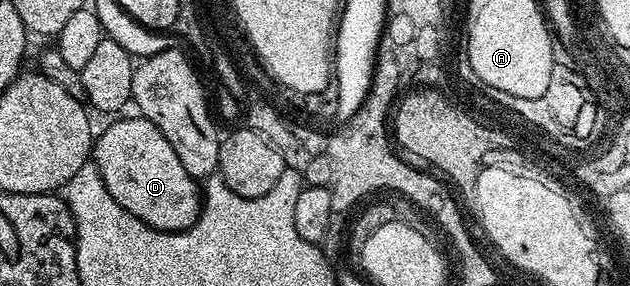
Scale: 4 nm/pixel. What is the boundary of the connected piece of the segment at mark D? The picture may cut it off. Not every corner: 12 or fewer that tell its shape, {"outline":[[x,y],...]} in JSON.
{"outline":[[142,117],[108,122],[109,197],[158,231],[197,221],[201,187]]}

